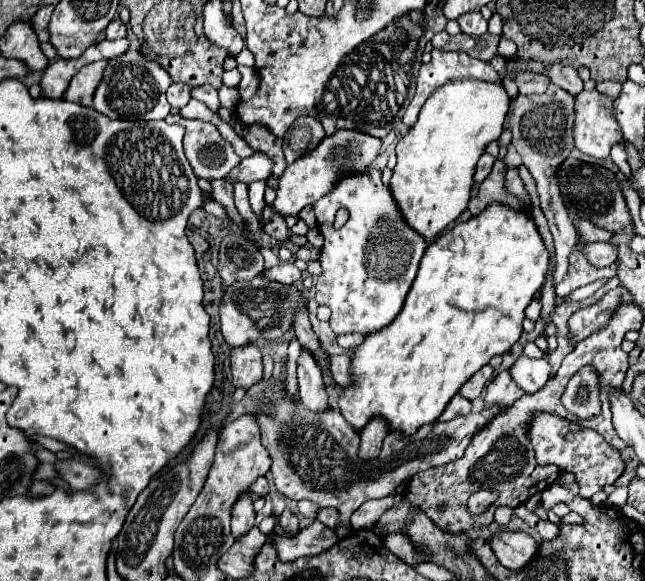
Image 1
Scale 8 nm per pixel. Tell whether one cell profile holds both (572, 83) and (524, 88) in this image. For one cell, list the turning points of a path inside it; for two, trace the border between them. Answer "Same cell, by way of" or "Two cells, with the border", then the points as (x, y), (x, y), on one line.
Two cells, with the border (514, 73), (514, 71), (531, 71), (534, 73), (542, 73), (544, 75), (549, 76), (552, 83)

